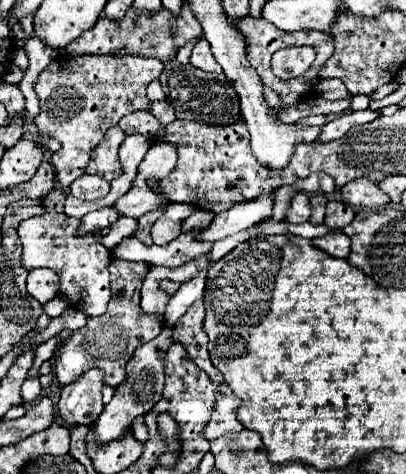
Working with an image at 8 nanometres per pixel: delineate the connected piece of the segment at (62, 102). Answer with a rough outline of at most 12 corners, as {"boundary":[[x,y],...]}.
{"boundary":[[58,55],[34,125],[62,189],[108,127],[148,109],[162,61]]}

